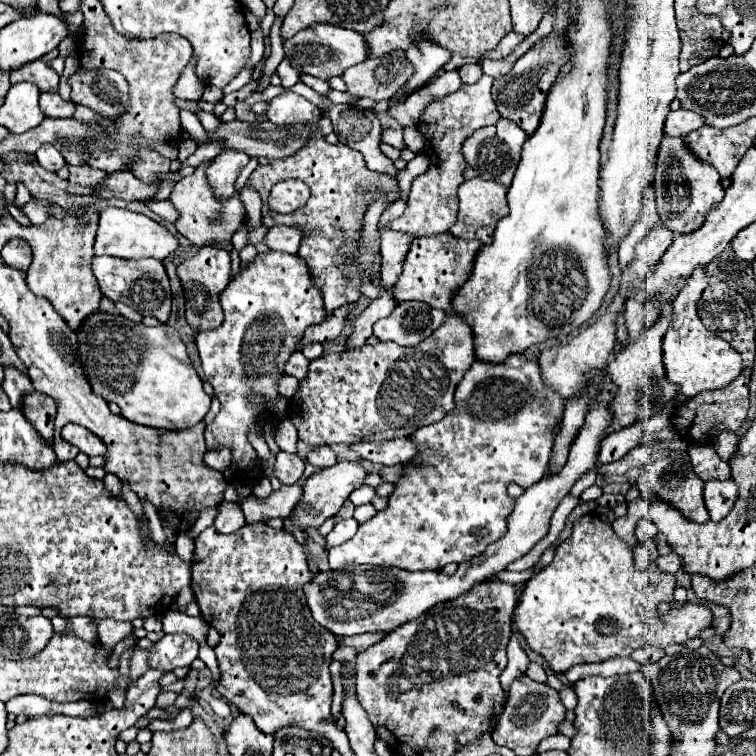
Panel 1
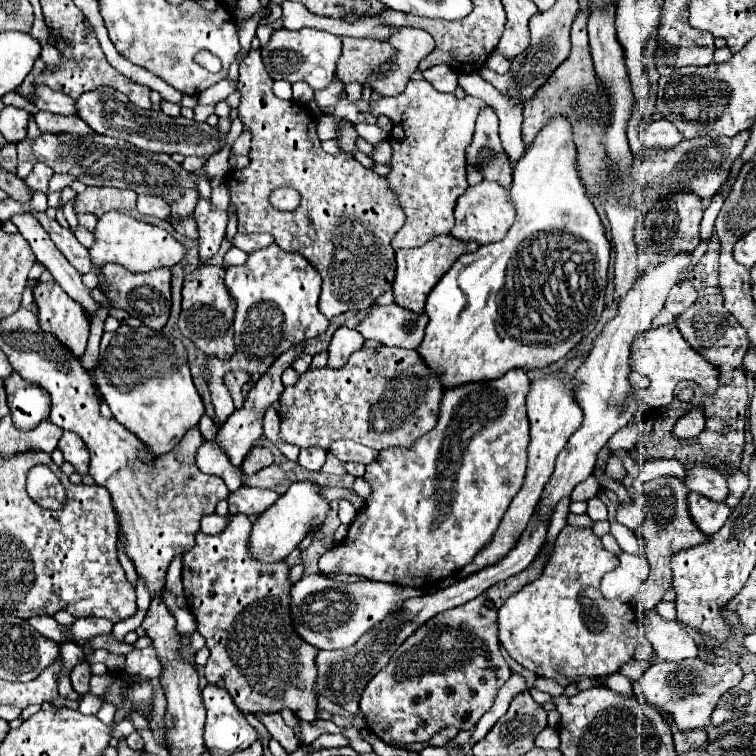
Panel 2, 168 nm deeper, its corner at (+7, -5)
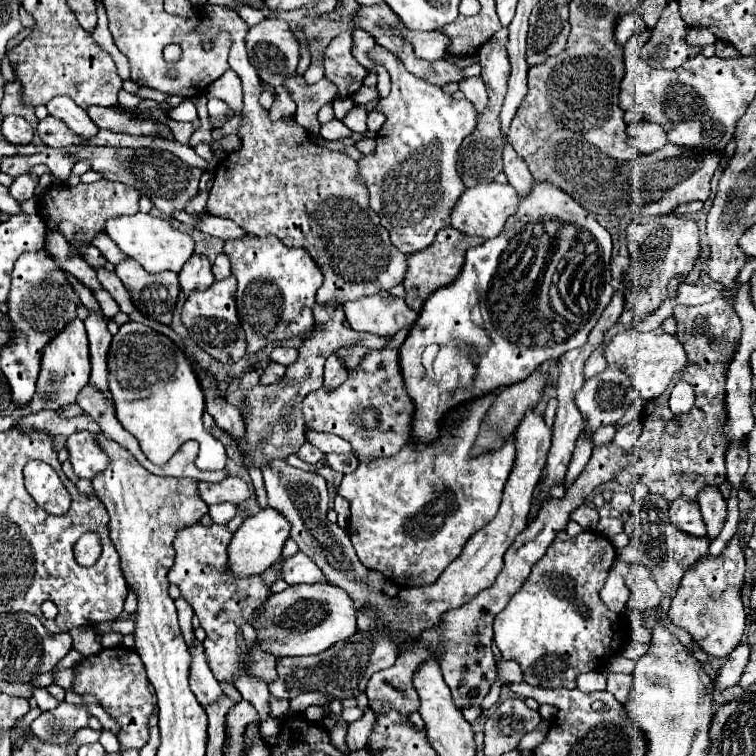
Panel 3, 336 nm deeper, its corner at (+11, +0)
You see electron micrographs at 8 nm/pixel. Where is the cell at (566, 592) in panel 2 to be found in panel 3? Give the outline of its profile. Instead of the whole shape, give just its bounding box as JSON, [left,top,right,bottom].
[495,531,621,689]

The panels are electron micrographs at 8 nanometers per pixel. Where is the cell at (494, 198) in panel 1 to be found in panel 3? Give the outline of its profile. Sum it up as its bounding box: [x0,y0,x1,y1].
[451,181,519,239]

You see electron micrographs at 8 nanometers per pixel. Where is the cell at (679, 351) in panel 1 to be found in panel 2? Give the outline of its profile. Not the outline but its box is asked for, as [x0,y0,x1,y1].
[633,324,719,408]

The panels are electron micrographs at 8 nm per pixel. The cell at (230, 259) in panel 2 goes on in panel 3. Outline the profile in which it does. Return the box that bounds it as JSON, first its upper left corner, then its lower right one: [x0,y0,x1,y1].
[213,253,231,279]

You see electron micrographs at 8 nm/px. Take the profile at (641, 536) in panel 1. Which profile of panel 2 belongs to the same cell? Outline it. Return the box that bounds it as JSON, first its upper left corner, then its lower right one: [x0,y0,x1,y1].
[617,502,643,532]

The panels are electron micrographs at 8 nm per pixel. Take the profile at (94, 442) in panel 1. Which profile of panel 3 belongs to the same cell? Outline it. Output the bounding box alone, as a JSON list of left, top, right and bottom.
[65,431,109,479]

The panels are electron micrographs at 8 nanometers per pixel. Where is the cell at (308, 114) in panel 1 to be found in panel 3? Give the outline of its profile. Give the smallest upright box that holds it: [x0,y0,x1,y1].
[201,5,407,305]

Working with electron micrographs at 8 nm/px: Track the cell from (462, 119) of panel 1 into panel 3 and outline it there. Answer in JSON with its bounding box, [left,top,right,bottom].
[359,45,477,255]

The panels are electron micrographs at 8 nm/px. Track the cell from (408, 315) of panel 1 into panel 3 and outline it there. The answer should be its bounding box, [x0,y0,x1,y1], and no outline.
[343,291,419,337]

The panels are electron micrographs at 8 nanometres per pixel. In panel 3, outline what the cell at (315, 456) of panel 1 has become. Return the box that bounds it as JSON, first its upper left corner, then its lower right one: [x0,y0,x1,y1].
[297,441,323,465]

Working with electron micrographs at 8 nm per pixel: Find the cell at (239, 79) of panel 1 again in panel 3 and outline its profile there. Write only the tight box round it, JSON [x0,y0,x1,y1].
[169,101,197,123]

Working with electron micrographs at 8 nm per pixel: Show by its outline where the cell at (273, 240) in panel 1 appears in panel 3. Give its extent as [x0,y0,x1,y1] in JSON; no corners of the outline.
[197,215,247,241]

